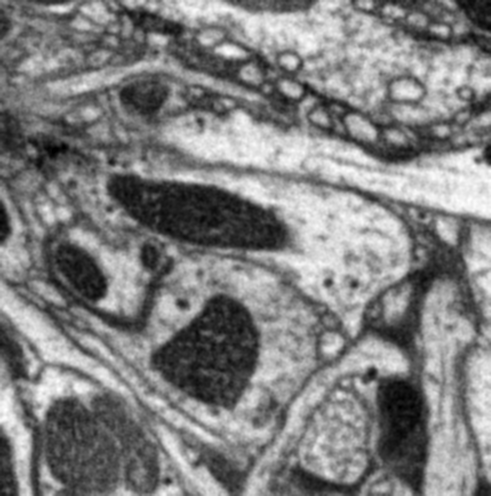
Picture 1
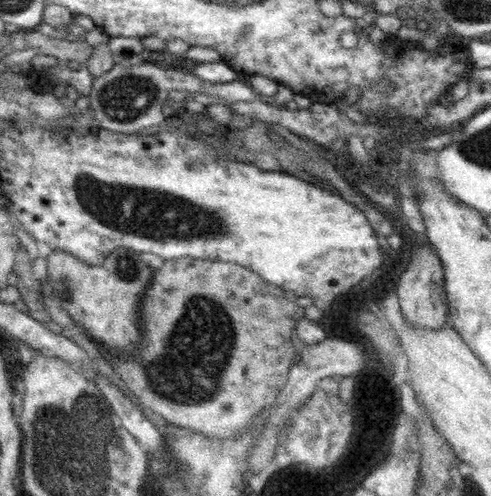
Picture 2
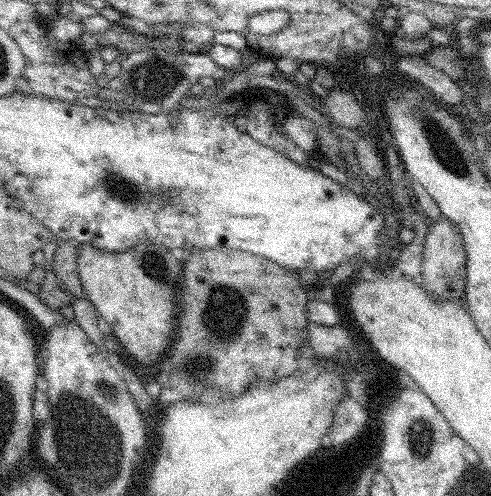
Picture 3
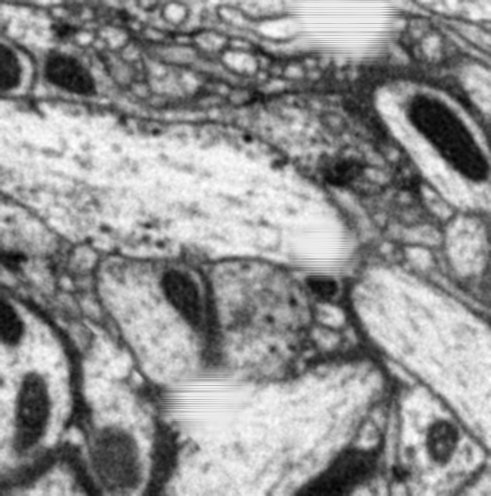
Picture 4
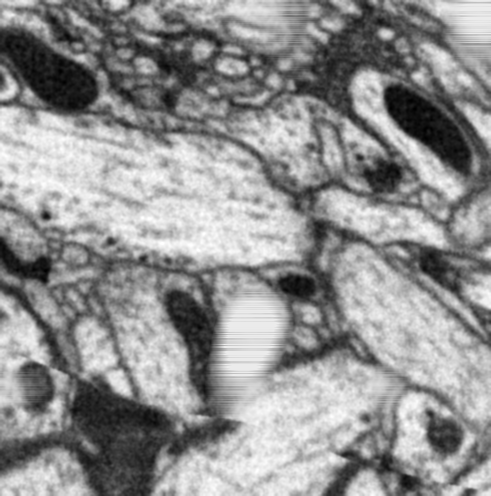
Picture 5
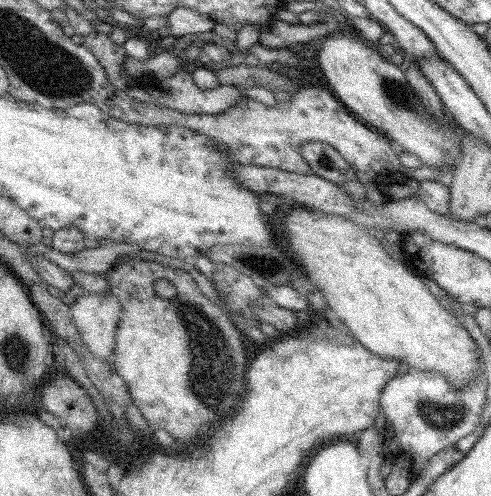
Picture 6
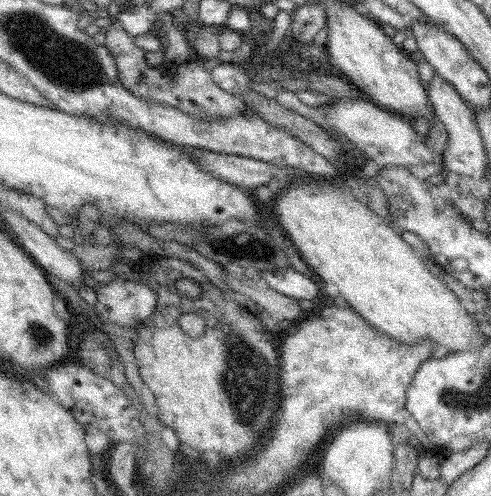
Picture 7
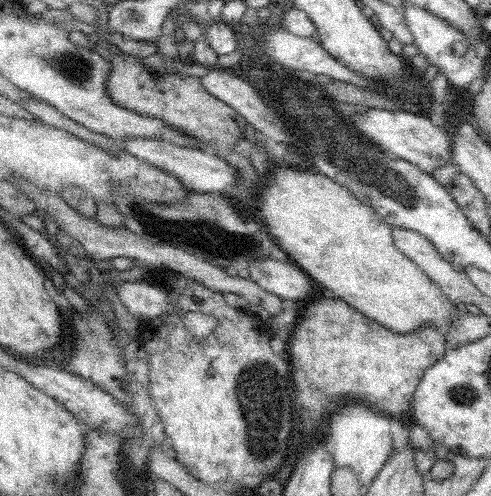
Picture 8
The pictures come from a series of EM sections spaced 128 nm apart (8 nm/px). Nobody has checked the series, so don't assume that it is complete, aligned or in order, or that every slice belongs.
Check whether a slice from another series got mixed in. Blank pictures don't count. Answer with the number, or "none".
none

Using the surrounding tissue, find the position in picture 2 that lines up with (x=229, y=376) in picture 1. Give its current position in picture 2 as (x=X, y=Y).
(x=210, y=379)

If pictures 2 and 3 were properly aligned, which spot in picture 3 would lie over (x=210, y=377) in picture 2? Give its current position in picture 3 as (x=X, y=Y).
(x=226, y=364)

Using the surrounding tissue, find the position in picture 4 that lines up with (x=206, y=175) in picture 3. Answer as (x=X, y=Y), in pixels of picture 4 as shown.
(x=222, y=184)

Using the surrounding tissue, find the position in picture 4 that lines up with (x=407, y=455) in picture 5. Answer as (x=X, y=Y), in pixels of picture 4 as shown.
(x=413, y=446)

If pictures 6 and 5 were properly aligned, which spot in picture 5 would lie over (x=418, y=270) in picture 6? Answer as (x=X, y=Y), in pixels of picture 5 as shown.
(x=424, y=277)

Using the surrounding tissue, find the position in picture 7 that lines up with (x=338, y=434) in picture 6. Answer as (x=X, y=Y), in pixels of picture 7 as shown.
(x=361, y=430)

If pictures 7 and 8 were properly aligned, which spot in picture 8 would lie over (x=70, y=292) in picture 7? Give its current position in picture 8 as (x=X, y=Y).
(x=74, y=301)

